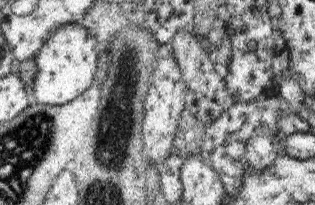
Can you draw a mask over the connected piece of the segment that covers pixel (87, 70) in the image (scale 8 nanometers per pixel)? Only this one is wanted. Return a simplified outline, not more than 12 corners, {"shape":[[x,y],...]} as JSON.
{"shape":[[79,23],[36,55],[33,101],[58,106],[94,82],[97,40]]}

